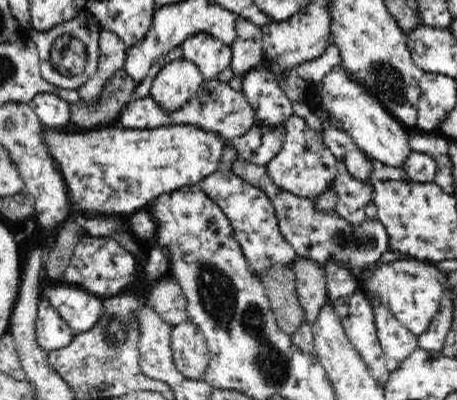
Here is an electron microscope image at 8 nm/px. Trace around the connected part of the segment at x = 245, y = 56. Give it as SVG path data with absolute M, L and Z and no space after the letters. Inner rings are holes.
M239 17L236 21L236 40L230 45L233 50L233 59L229 65L234 73L227 84L235 91L241 92L243 82L241 74L251 67L263 63L263 44L260 27Z

